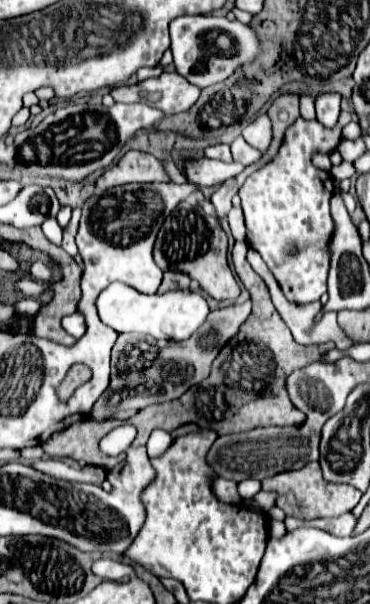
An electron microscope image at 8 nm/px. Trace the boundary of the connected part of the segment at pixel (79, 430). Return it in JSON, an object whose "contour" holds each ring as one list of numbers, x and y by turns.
{"contour":[[76,421,74,425,54,433,50,441,42,445,44,453,48,457,68,457,74,461,88,461,92,465,100,465,106,471,110,471,114,465,118,465,124,459,124,453,118,457,108,457,100,451,98,441,114,429,118,423,116,421,104,421,104,423,94,423,94,421]]}

